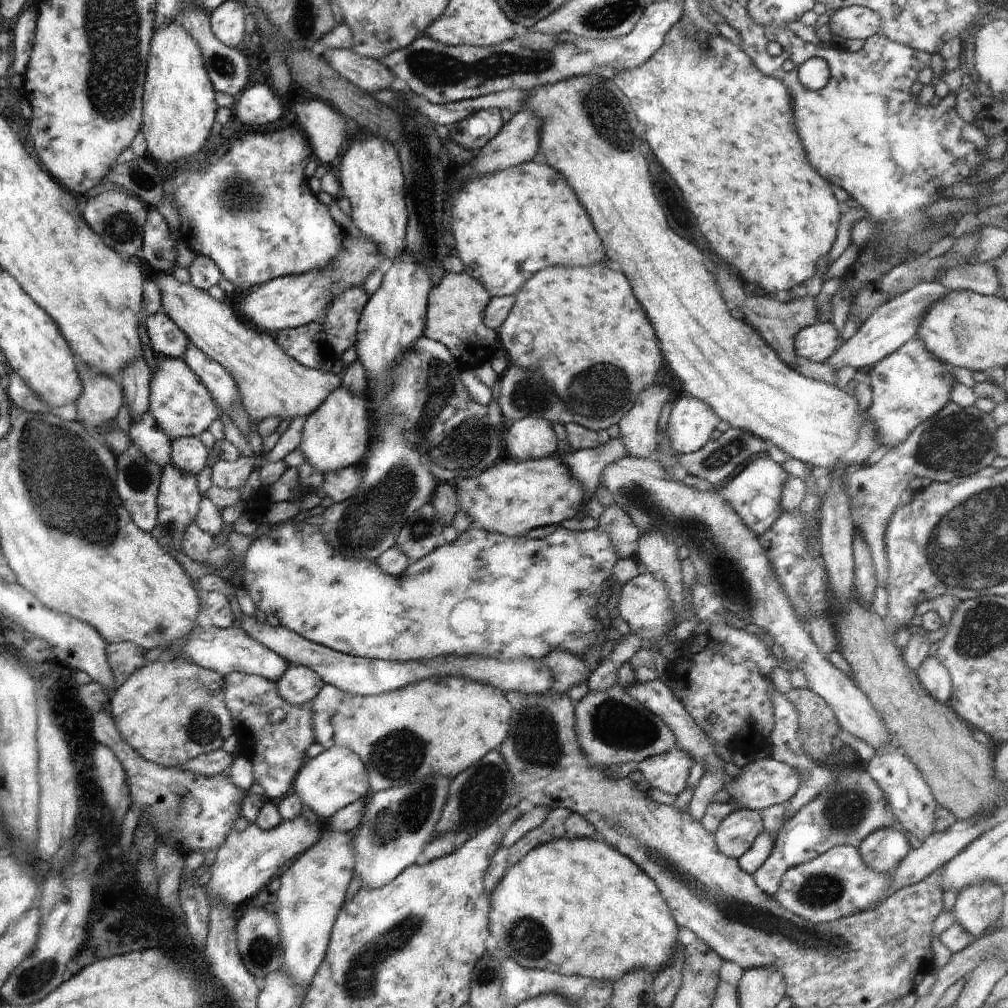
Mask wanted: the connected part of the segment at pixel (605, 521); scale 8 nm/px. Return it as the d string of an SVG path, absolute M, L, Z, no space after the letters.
M621 506L605 507L599 517L599 529L610 537L620 559L635 557L641 532Z

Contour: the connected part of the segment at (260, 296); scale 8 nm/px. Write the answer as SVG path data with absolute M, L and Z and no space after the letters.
M354 232L353 236L346 236L340 254L328 266L324 266L320 270L314 269L306 273L299 273L298 275L275 275L272 280L252 288L252 292L249 292L246 298L242 298L242 302L238 304L238 312L247 321L254 322L263 332L272 332L272 334L284 329L306 326L310 322L323 323L326 316L326 308L334 302L336 296L340 296L344 290L348 290L352 286L363 286L369 273L375 270L384 270L388 264L389 261L385 260L384 256L380 254L380 250L378 250L378 246L374 242L366 240L362 234Z

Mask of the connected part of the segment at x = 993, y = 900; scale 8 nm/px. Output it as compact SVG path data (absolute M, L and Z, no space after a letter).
M992 882L962 888L952 909L956 923L974 938L983 935L999 922L1003 898L1002 888Z

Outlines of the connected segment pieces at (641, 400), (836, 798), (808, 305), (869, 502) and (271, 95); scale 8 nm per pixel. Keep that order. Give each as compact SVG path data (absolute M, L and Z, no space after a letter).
M652 385L642 390L634 406L619 420L619 438L627 454L647 458L659 447L658 418L671 389Z
M853 766L837 768L834 782L822 790L814 800L803 806L792 818L786 819L774 836L774 846L764 864L754 872L756 886L774 897L784 873L792 867L804 864L830 848L848 845L858 848L866 836L881 828L899 827L882 790L868 774Z
M708 264L708 266L709 270L713 272L714 282L718 284L720 296L726 300L729 306L739 307L745 316L744 320L760 334L764 342L776 352L778 358L784 364L797 370L799 357L794 350L794 337L803 328L820 322L820 310L818 309L820 304L817 303L818 296L794 298L788 302L779 301L769 294L765 296L746 296L741 286L742 282L734 271L730 272L732 274L732 278L730 278L726 268L716 268L716 272L714 272L714 266L712 264Z
M950 402L942 410L936 412L934 416L925 420L922 424L918 424L902 444L897 444L894 448L889 449L887 454L873 466L848 467L846 490L848 490L850 500L852 500L852 510L850 512L852 512L854 524L862 532L862 536L864 536L868 548L870 548L877 586L886 587L888 561L884 542L885 532L894 510L901 504L900 494L908 488L910 480L914 478L930 478L932 481L944 483L958 476L974 474L976 471L982 470L982 468L995 465L998 455L996 452L996 429L997 426L990 413L980 411L975 406L961 407Z
M255 84L241 93L240 100L233 106L233 113L240 122L248 126L264 126L282 116L282 95L272 86Z

